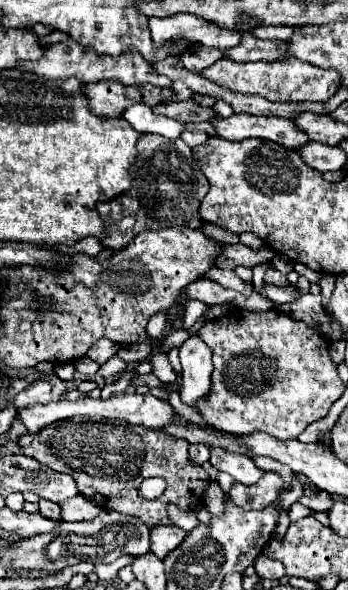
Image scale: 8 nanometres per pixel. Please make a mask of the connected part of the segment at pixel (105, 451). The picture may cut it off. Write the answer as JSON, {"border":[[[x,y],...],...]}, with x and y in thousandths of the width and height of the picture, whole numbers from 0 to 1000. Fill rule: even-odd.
{"border":[[[201,707],[184,714],[167,714],[155,720],[144,720],[138,727],[121,727],[109,737],[75,737],[57,744],[57,758],[63,768],[80,775],[103,775],[103,781],[138,788],[155,798],[172,802],[195,802],[213,808],[230,836],[253,846],[264,846],[282,859],[299,859],[310,866],[339,866],[356,873],[379,873],[414,883],[420,893],[443,897],[454,890],[483,890],[483,866],[477,856],[483,853],[506,853],[511,863],[523,866],[557,866],[580,856],[586,836],[598,829],[598,822],[615,815],[569,785],[557,785],[546,778],[540,768],[540,747],[529,744],[506,744],[489,734],[471,731],[443,731],[425,727],[414,720],[379,720],[356,710],[299,710],[299,707]],[[425,808],[466,808],[477,815],[477,832],[466,836],[460,846],[443,849],[420,849],[397,842],[397,825],[414,812]]]}

